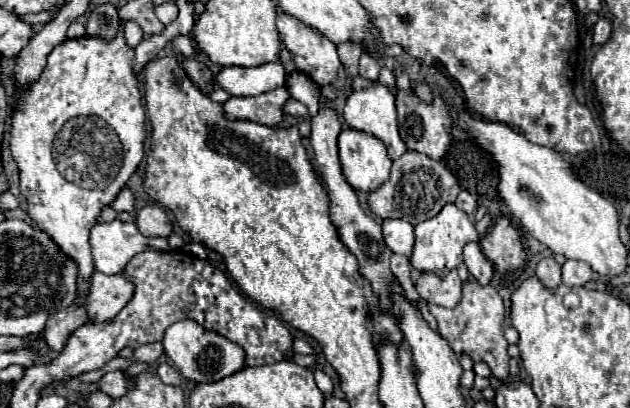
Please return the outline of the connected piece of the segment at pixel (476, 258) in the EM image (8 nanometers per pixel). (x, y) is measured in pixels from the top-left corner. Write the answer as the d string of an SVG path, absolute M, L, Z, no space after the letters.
M468 243L464 247L464 263L472 275L474 281L478 281L480 285L490 285L492 283L492 275L494 275L494 267L492 263L482 255L478 243Z

